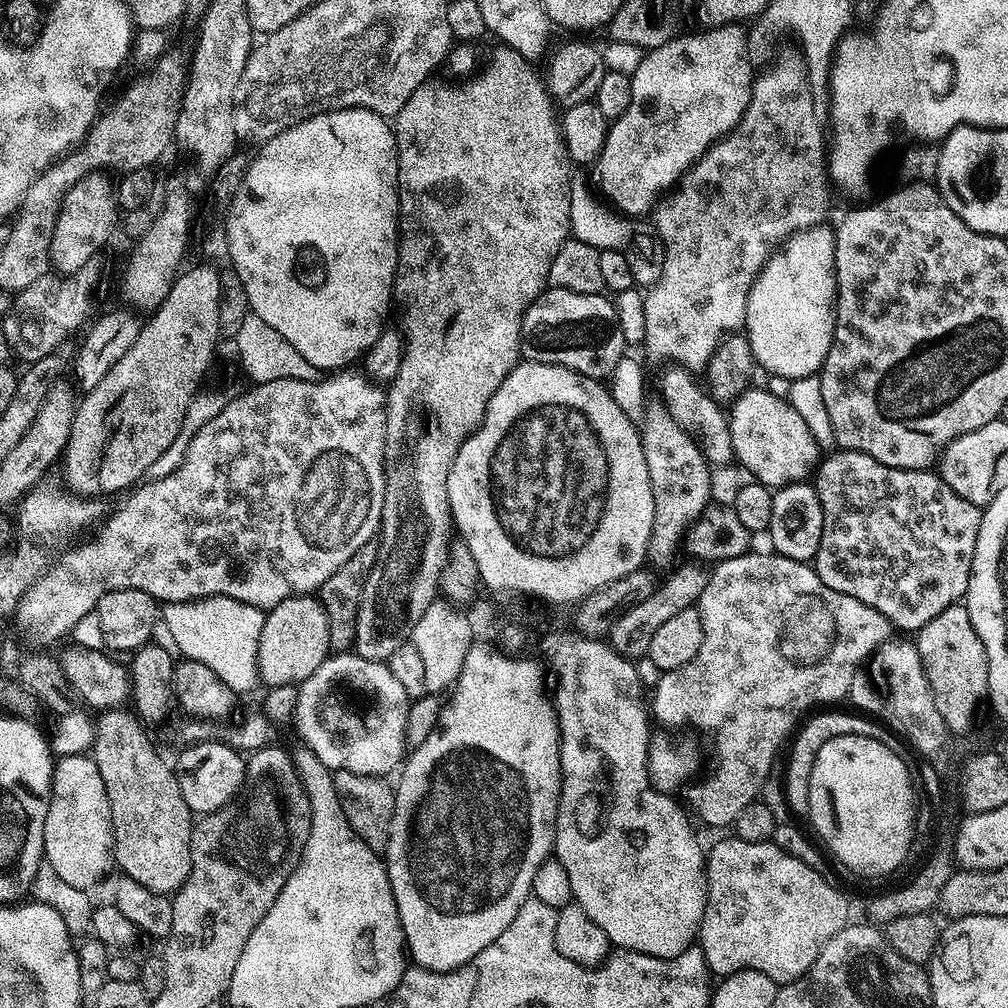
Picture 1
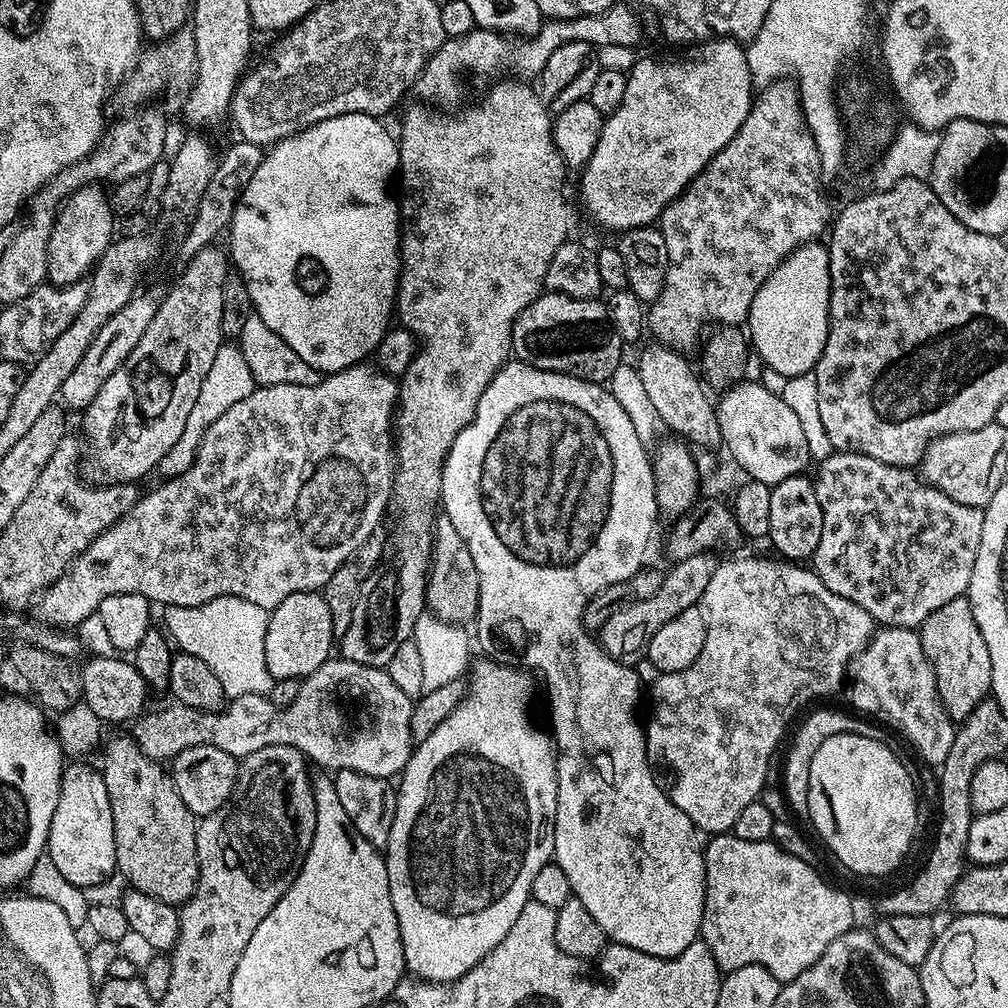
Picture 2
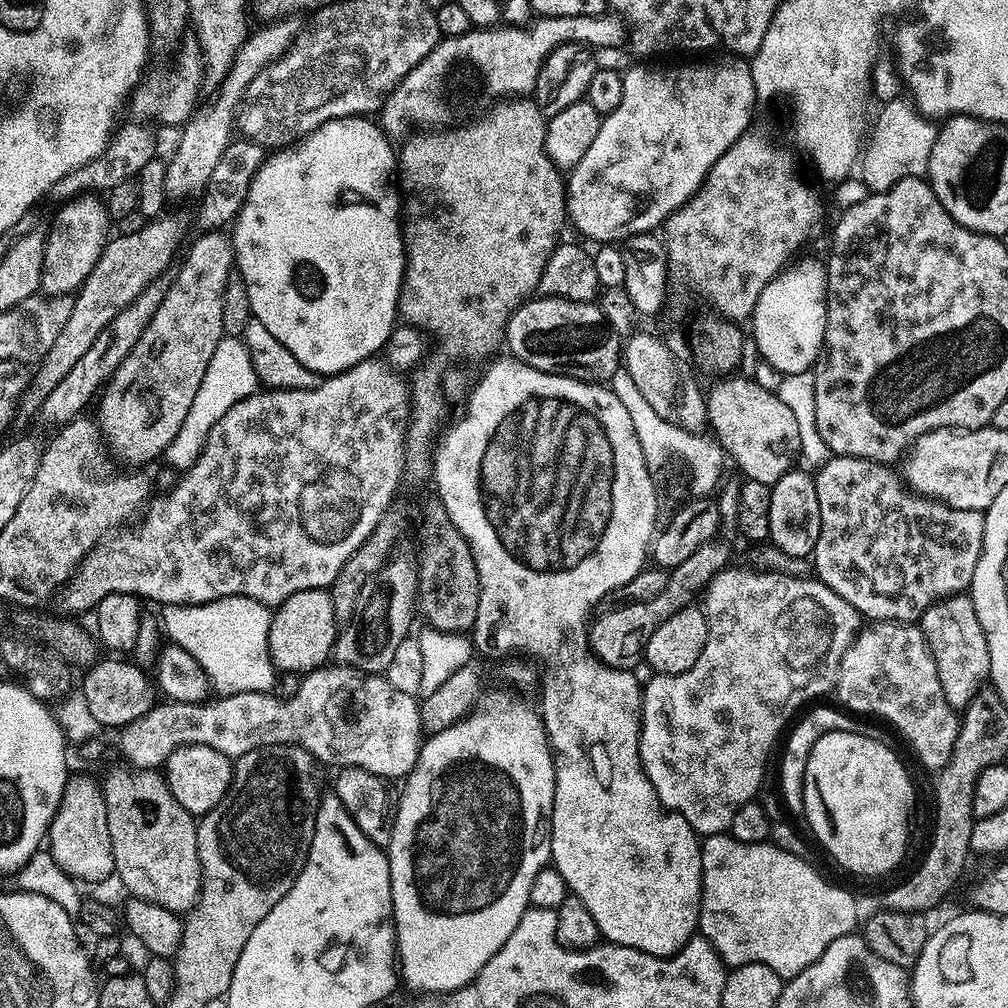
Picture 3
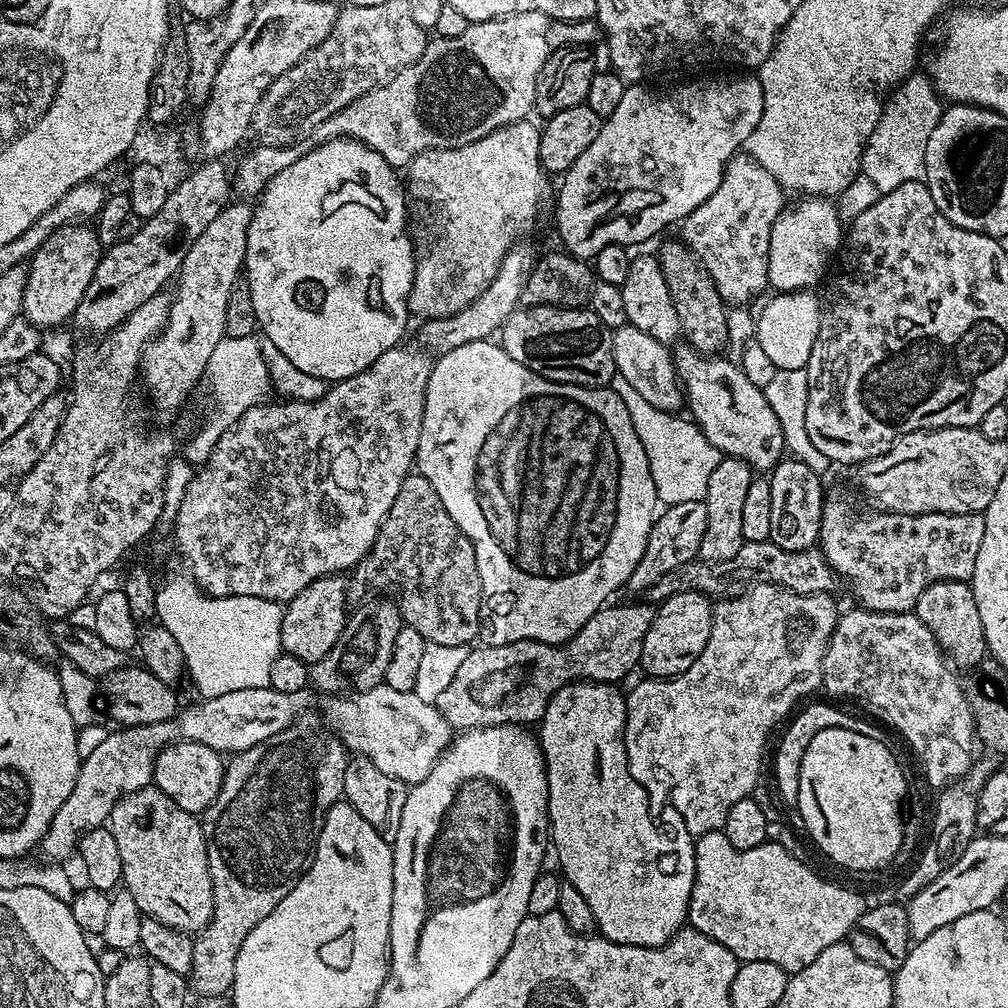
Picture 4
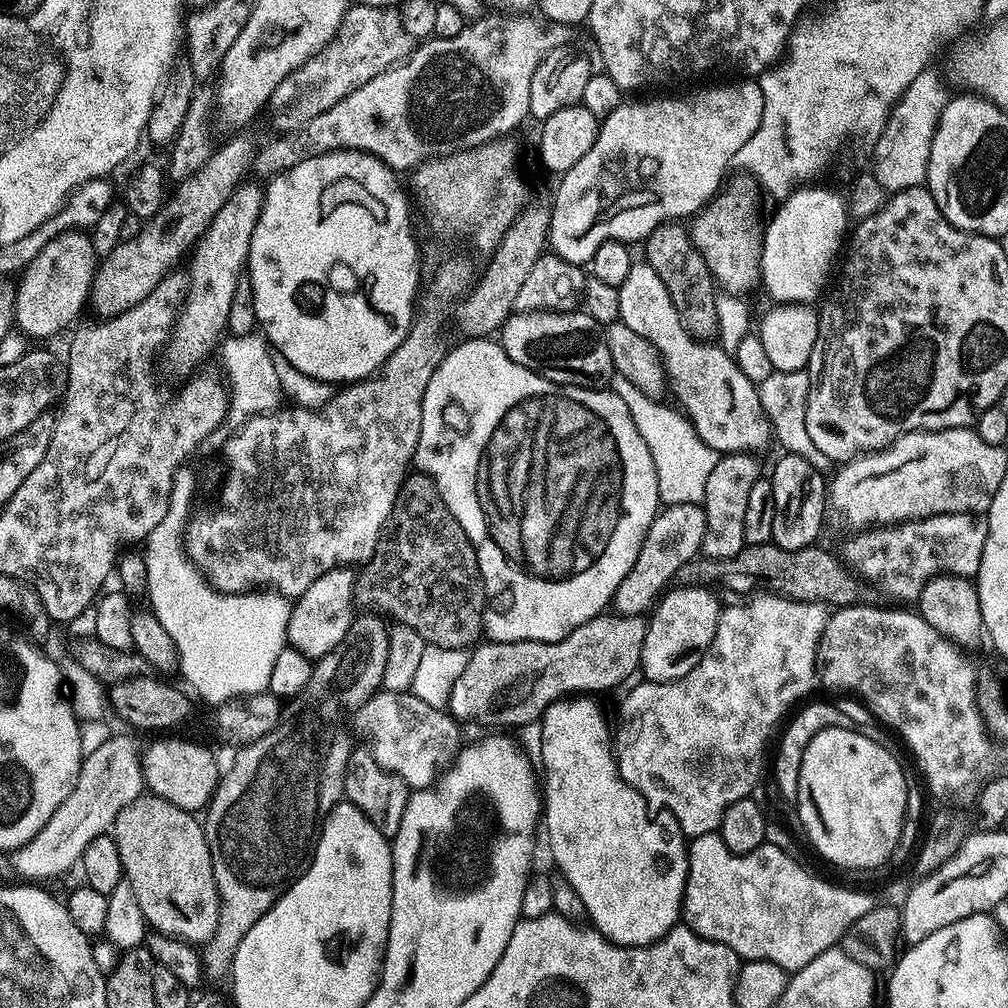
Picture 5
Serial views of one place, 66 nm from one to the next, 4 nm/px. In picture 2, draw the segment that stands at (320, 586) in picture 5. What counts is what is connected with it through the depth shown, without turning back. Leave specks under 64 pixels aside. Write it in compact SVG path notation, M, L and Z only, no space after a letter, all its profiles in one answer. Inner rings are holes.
M319 591L290 594L290 598L286 598L276 608L271 609L266 630L266 666L270 670L273 681L300 680L314 674L314 670L321 668L330 659L333 652L332 614Z

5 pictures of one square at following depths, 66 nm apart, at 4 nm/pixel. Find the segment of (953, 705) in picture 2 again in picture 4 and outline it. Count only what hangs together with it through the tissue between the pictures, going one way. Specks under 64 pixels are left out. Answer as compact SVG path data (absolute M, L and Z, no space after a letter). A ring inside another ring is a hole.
M943 580L929 584L916 603L914 614L934 634L941 649L957 669L975 669L985 659L988 643L984 641L982 618L978 618L978 602L974 602L971 583L963 580Z

